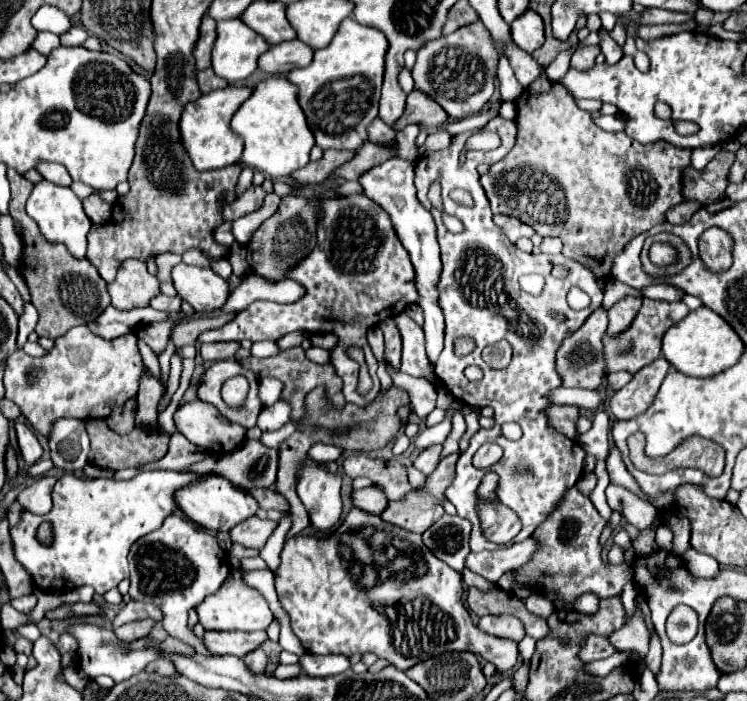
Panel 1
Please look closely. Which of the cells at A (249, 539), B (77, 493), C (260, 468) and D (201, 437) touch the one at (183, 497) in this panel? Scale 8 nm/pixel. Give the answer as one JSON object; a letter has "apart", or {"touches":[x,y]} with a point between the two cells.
{"A":{"touches":[242,521]},"B":{"touches":[178,489]},"C":{"touches":[226,478]},"D":"apart"}

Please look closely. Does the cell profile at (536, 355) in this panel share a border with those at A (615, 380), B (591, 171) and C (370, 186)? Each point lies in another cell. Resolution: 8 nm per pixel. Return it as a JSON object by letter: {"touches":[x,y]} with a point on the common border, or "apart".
{"A":"apart","B":{"touches":[586,266]},"C":{"touches":[439,257]}}

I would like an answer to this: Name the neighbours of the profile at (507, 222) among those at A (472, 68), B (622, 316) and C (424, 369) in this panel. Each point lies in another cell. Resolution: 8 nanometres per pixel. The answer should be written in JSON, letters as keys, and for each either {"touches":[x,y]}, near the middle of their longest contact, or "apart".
{"A":"apart","B":"apart","C":"apart"}

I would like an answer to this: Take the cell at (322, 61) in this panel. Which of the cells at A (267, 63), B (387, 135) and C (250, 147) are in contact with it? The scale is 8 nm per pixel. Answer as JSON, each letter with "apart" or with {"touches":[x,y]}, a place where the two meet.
{"A":{"touches":[303,66]},"B":{"touches":[367,126]},"C":{"touches":[301,108]}}

